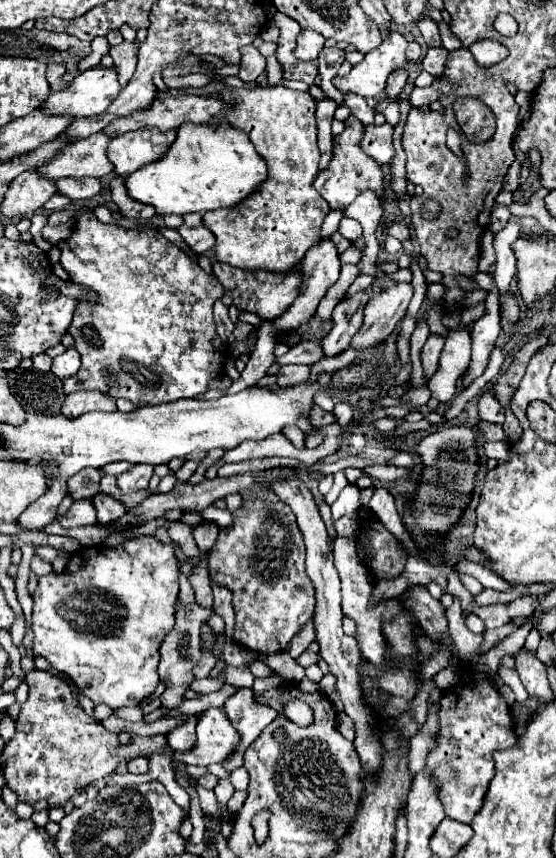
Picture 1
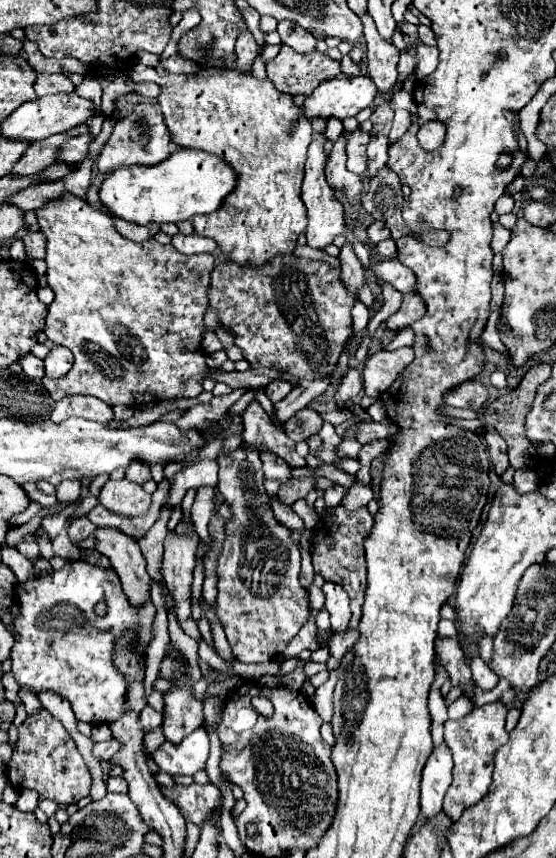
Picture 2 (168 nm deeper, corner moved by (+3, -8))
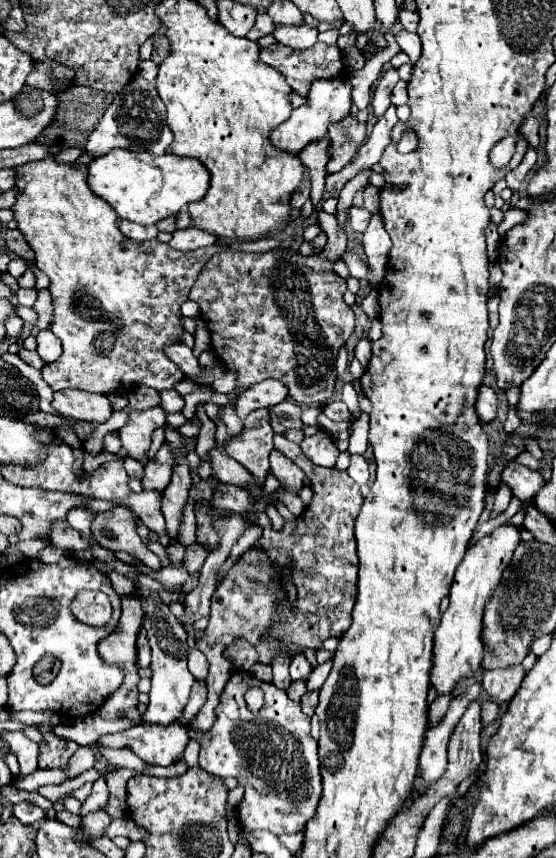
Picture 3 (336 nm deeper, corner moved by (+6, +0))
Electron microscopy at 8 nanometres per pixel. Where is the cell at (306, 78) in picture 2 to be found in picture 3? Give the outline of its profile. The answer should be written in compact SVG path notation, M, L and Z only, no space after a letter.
M275 42L273 46L269 48L261 48L261 54L259 54L261 62L265 62L267 66L275 68L277 72L281 72L287 80L287 84L301 96L307 96L309 92L309 86L313 80L317 78L339 78L345 74L345 66L343 66L343 52L337 48L337 46L327 46L323 42L317 42L313 48L309 50L295 50L291 46L285 46L285 44L279 44Z

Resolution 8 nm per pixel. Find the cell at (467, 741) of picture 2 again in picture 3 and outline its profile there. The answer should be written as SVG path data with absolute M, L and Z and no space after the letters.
M485 700L481 708L481 722L483 726L491 726L499 718L499 704L495 700Z

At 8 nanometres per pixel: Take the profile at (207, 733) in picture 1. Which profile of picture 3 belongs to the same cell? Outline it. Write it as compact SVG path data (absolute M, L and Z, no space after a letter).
M173 722L169 726L131 726L119 734L105 734L97 742L107 748L131 748L147 764L171 766L183 758L189 740L187 726Z

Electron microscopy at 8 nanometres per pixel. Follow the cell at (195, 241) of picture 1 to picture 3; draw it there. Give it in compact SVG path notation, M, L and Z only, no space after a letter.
M187 226L183 230L175 230L173 232L173 238L169 242L171 248L175 250L195 250L195 248L203 248L203 246L211 246L217 242L217 236L215 234L209 234L201 228L195 228L195 226Z

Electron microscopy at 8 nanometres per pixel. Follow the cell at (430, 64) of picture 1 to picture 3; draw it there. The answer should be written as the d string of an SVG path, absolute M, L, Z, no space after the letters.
M399 30L395 34L395 40L401 46L401 50L411 58L411 64L415 64L421 58L421 38L417 34L407 32L407 30Z

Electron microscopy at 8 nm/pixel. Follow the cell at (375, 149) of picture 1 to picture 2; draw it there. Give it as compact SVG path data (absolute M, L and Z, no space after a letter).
M344 130L344 138L346 138L346 168L358 176L364 176L366 172L366 146L370 142L370 133L364 130L354 130L354 132L346 132Z

